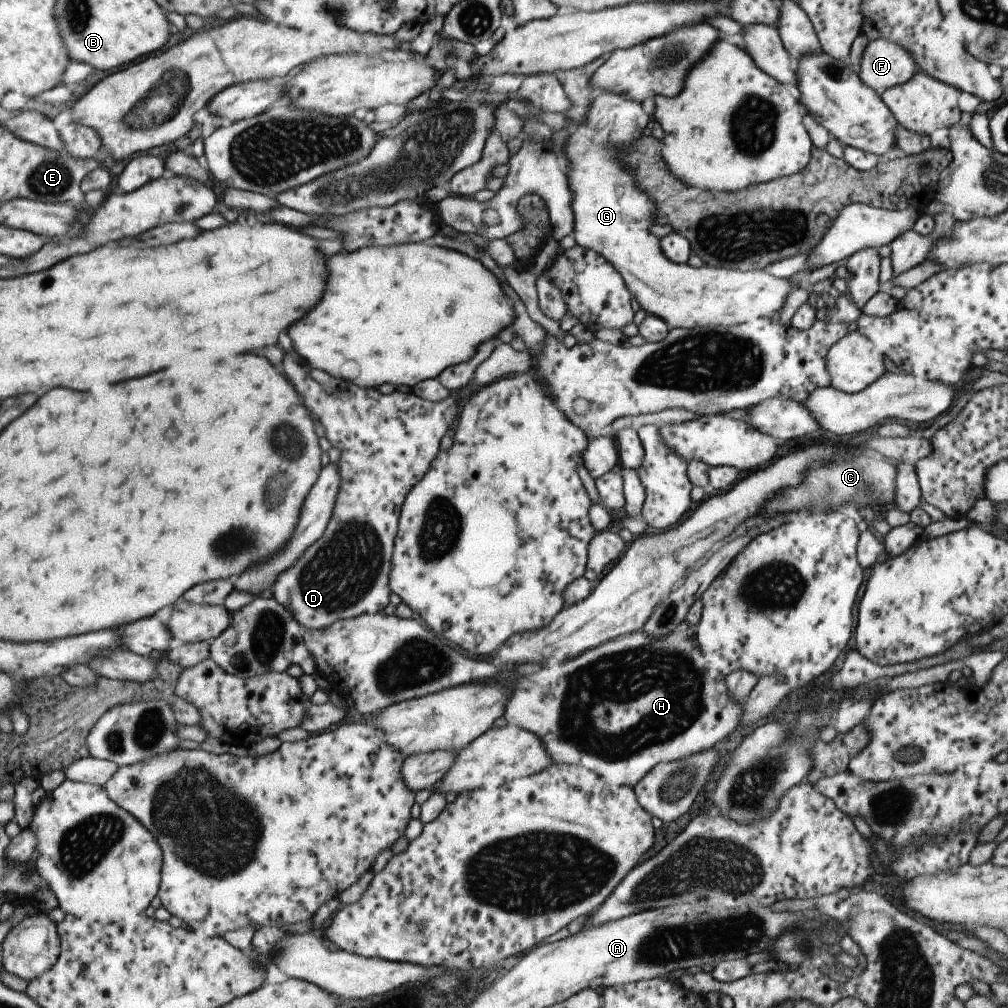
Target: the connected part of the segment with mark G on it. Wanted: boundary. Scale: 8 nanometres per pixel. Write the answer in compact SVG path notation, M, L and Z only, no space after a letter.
M605 90L605 92L601 92L599 96L593 101L592 104L589 105L589 110L587 111L587 118L581 122L581 126L575 129L575 132L571 133L569 136L569 142L565 144L565 158L567 158L567 183L569 184L569 190L571 190L571 212L573 212L573 230L572 236L575 240L576 245L581 246L582 248L593 250L593 252L597 252L601 258L605 258L605 264L609 264L609 266L613 266L613 270L617 270L617 274L623 278L623 283L627 288L630 296L635 298L635 302L639 305L641 310L645 310L647 314L651 314L651 316L657 316L657 318L661 318L665 324L667 324L668 330L671 328L694 328L695 326L708 326L708 325L720 325L729 327L732 325L742 324L748 322L748 320L753 320L753 318L761 318L764 316L765 318L770 319L773 314L779 314L781 310L784 310L784 302L787 294L791 290L795 290L798 288L798 284L792 285L788 278L777 278L777 276L771 276L769 272L765 272L764 269L756 269L756 270L734 270L734 269L725 269L725 268L714 268L709 267L707 265L702 265L701 268L691 268L689 264L677 264L670 262L661 254L661 250L659 250L659 239L657 236L653 236L653 234L649 234L649 226L653 225L653 220L655 220L655 216L657 216L657 206L639 190L639 186L637 186L637 182L635 182L635 176L633 176L633 172L625 166L625 164L621 164L619 162L619 150L623 150L623 146L625 144L629 144L629 142L635 142L637 138L641 135L641 130L646 128L648 121L651 120L651 116L645 114L643 112L642 107L639 102L635 102L635 100L629 100L629 98L625 98L625 96L621 96L621 94L613 94L613 92L609 92L609 90Z

